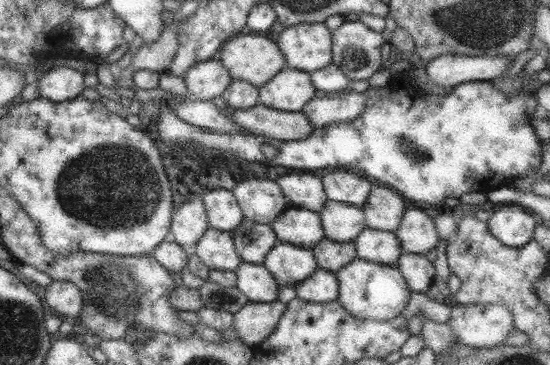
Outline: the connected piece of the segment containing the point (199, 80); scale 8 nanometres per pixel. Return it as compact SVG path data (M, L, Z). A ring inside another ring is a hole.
M212 59L189 67L183 77L189 97L203 102L221 96L231 81L225 67Z

